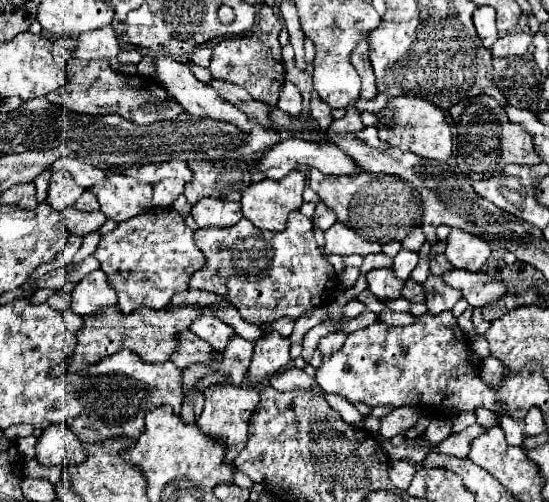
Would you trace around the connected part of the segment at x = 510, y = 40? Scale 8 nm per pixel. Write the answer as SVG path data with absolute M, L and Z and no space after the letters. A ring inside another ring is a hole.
M519 31L519 33L507 33L495 41L491 47L493 57L513 57L513 55L525 55L529 43L533 41L533 33Z

